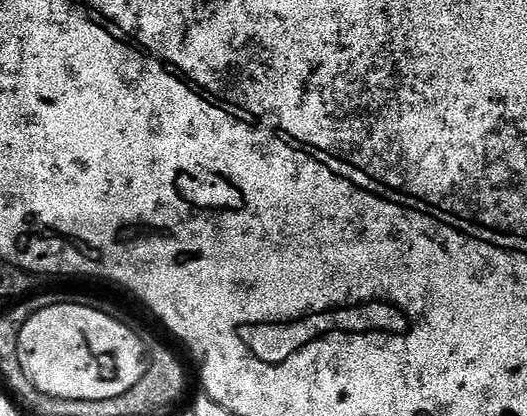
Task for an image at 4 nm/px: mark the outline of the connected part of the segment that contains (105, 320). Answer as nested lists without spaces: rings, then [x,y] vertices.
[[[48,303],[46,308],[42,308],[37,314],[33,314],[29,318],[29,322],[25,322],[25,326],[19,335],[19,361],[25,370],[25,374],[31,379],[31,384],[37,386],[37,390],[41,390],[45,395],[53,399],[61,400],[97,400],[100,397],[117,398],[121,394],[125,394],[125,390],[133,390],[133,386],[137,386],[137,382],[141,382],[141,378],[147,369],[147,361],[149,359],[148,349],[143,349],[143,344],[139,341],[139,336],[127,324],[122,324],[119,320],[114,320],[107,312],[98,312],[95,308],[90,308],[87,304],[55,304]]]

